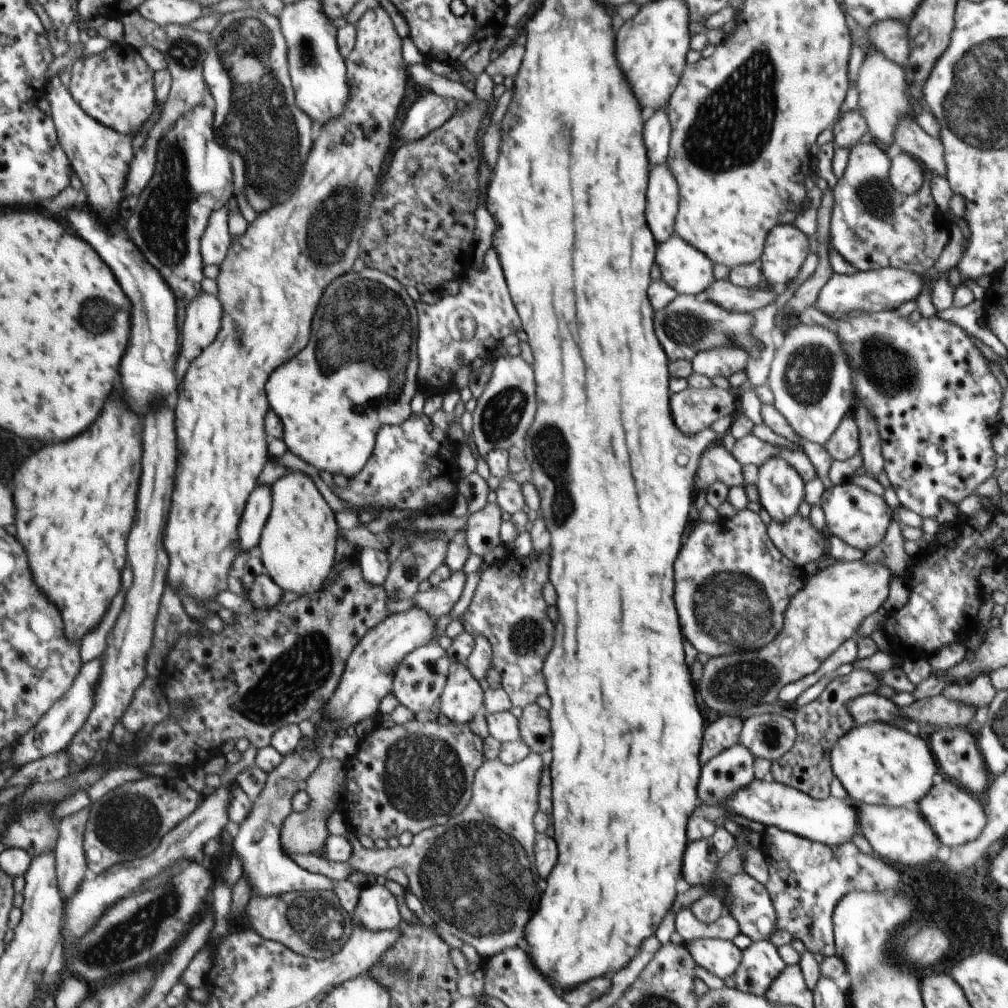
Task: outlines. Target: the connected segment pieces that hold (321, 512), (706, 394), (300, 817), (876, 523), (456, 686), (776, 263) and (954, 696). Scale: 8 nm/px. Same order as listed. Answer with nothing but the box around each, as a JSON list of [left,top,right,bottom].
[[259,471,340,597],[671,385,735,435],[281,755,347,854],[820,482,892,553],[439,662,484,724],[759,226,807,286],[941,675,996,710]]

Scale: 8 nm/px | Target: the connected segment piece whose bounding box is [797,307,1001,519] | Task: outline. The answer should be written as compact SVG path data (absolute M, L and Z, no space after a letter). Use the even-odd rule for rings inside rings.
M805 307L798 312L799 323L818 324L825 328L835 331L839 337L841 344L845 346L845 353L850 367L853 369L853 387L857 404L863 403L866 409L871 412L872 417L877 421L878 433L880 436L880 451L882 456L882 468L887 478L895 490L899 505L907 510L912 510L915 514L923 517L935 518L935 514L939 512L939 502L947 500L951 504L957 506L961 498L965 498L967 494L971 494L981 482L985 482L991 472L993 472L993 460L996 460L991 448L991 434L997 430L997 410L999 410L999 400L1001 400L1001 389L995 378L988 370L984 357L981 355L977 346L973 344L971 336L969 336L960 327L946 323L933 316L928 319L920 319L917 324L909 324L906 318L901 314L893 311L883 312L858 312L845 314L843 316L830 316L813 307Z

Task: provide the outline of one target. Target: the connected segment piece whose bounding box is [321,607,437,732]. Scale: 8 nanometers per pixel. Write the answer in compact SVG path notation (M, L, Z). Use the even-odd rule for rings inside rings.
M411 607L387 615L379 624L370 628L355 645L339 688L326 708L322 709L324 717L337 721L344 732L351 732L355 723L375 715L379 700L393 690L393 676L398 664L415 648L435 642L436 621L426 610Z

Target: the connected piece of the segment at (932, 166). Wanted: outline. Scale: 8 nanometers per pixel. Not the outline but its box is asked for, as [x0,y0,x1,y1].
[893,116,945,178]

